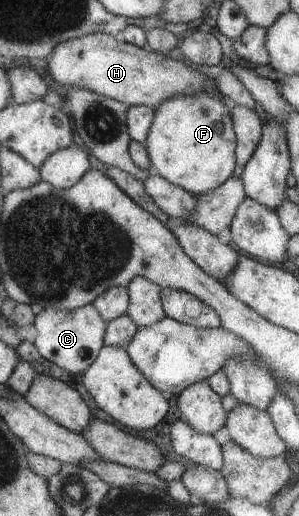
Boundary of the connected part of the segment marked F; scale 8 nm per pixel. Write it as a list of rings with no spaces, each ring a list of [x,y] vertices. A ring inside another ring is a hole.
[[[200,90],[193,94],[176,94],[160,102],[158,106],[154,106],[154,118],[152,118],[152,124],[148,128],[146,142],[144,142],[151,170],[174,186],[196,196],[220,186],[227,178],[231,178],[235,166],[237,143],[229,109],[224,101],[224,97],[214,94],[212,90]]]

